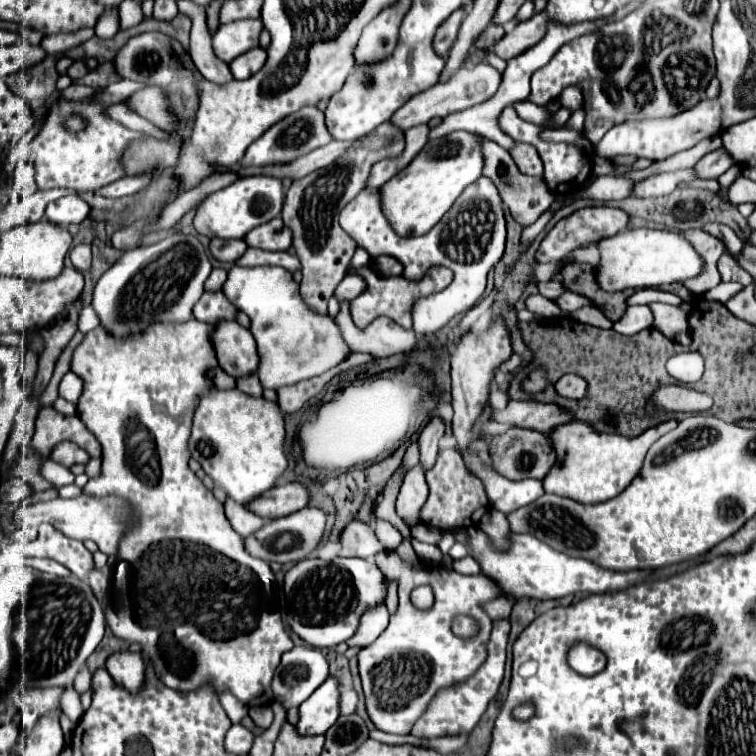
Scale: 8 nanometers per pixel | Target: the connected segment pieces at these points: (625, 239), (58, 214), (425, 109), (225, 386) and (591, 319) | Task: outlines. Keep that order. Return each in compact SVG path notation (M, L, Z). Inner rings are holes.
M626 230L612 238L604 238L598 242L600 248L600 264L596 270L596 278L600 280L604 290L624 290L624 288L662 288L674 282L686 282L702 274L706 262L694 250L694 246L678 232L672 230Z
M64 196L46 206L44 220L58 224L58 226L68 226L68 224L80 224L86 220L90 214L88 204L80 200L78 196Z
M486 62L478 64L474 70L460 68L460 72L456 72L456 76L448 78L446 82L438 82L436 86L412 96L412 100L408 100L396 114L392 114L390 124L400 128L402 132L406 132L412 126L430 122L432 118L444 118L444 116L448 116L452 112L458 112L458 110L470 108L474 104L480 104L480 102L488 100L488 96L494 96L496 88L500 86L500 80L502 80L502 76Z
M220 367L208 372L208 377L213 378L218 389L228 390L236 387L236 381L228 376Z
M584 306L576 312L572 312L574 318L582 324L590 324L590 326L596 326L596 328L612 328L612 322L604 316L604 312L600 308L594 308L594 306Z

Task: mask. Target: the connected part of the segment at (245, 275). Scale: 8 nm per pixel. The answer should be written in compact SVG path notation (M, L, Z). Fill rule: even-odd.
M234 264L222 288L228 300L252 320L250 332L256 338L260 354L260 368L256 374L262 388L278 390L282 386L298 384L300 380L334 368L348 356L348 346L344 346L334 320L308 312L306 304L300 300L298 284L288 270L280 266L242 268Z

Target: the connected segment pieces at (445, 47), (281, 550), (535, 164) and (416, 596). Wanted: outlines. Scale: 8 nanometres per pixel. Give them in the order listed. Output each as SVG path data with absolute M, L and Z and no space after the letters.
M464 8L456 10L456 12L438 28L438 32L436 32L436 36L434 36L434 48L436 48L436 52L440 52L440 56L448 56L448 52L450 52L454 40L456 40L456 34L458 34L458 30L460 30L460 24L462 24L462 20L464 20L464 14L466 14Z
M302 508L300 512L294 512L292 516L276 518L266 522L256 534L246 538L246 548L252 556L262 558L264 562L300 562L308 558L308 554L320 544L326 530L326 514L320 508Z
M516 142L510 148L510 156L514 158L520 172L530 174L530 176L542 176L542 160L540 160L534 146L524 144L524 142Z
M415 590L415 592L412 592L411 599L412 602L415 604L416 607L420 609L428 609L433 605L434 602L434 596L433 593L430 592L431 590Z

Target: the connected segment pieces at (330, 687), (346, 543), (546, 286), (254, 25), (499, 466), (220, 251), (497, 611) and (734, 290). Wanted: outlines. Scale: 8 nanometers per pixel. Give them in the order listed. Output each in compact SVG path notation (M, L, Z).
M330 676L316 692L300 704L300 724L296 730L304 736L314 736L314 734L326 734L330 726L340 716L340 690L338 690L338 680Z
M354 520L346 526L342 532L342 552L340 556L352 556L352 558L366 558L372 560L378 552L386 550L382 542L376 536L376 530L372 524L364 524L360 520Z
M560 278L538 282L538 288L540 288L540 294L546 296L546 298L550 298L550 300L558 300L566 292L566 288L564 288L564 284L562 284Z
M236 20L232 24L224 24L212 36L212 50L220 60L232 62L242 52L258 46L260 30L260 20Z
M510 428L506 434L494 436L490 444L490 456L494 470L508 480L526 480L526 478L544 480L548 470L556 464L556 450L550 436L528 428Z
M212 238L210 252L220 262L236 262L244 252L248 250L248 244L244 240L220 240Z
M499 597L485 603L484 610L486 610L487 614L492 620L503 619L510 616L515 602L516 600L514 598Z
M721 282L718 286L706 292L704 297L707 300L717 301L724 304L738 293L738 285L742 284L739 282Z

